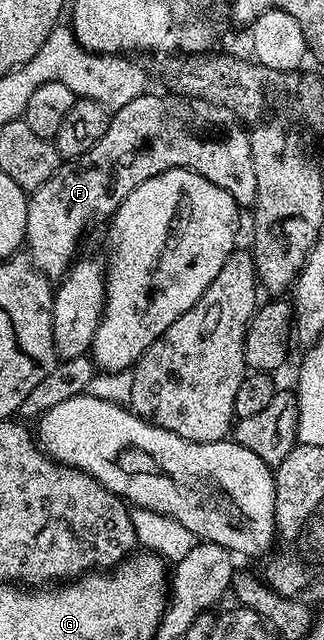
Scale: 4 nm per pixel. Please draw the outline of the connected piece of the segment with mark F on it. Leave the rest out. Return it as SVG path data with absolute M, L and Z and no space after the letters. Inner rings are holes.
M177 93L152 94L134 97L134 101L122 105L122 109L111 112L108 132L102 141L82 157L61 162L54 177L31 192L24 234L26 255L32 266L49 281L59 281L68 274L70 264L77 258L76 246L88 222L103 207L115 208L118 201L142 185L142 181L163 171L186 167L229 191L241 208L251 208L255 204L258 181L254 177L254 157L250 157L252 141L249 132L243 126L235 125L217 139L199 139L192 135L196 130L230 126L234 123L231 112L210 101L185 98ZM152 135L164 135L164 143Z

